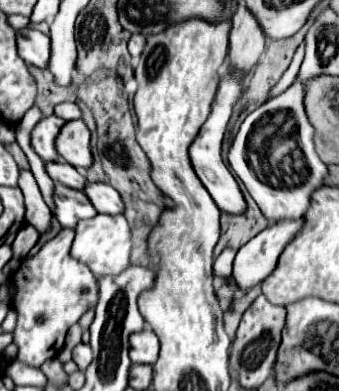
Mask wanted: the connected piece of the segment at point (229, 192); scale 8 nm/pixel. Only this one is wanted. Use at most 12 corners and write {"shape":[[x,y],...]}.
{"shape":[[223,70],[189,160],[221,212],[247,202],[221,158],[221,142],[245,76]]}

